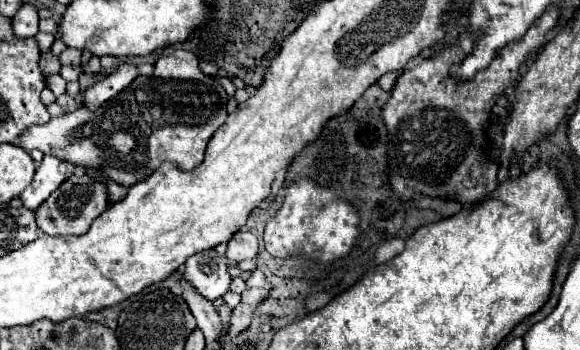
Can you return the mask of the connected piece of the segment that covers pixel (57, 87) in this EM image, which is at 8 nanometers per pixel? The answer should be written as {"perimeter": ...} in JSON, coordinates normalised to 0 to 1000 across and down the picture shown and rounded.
{"perimeter":[[[93,211],[79,223],[79,243],[97,277],[114,263],[116,240],[103,211]]]}

